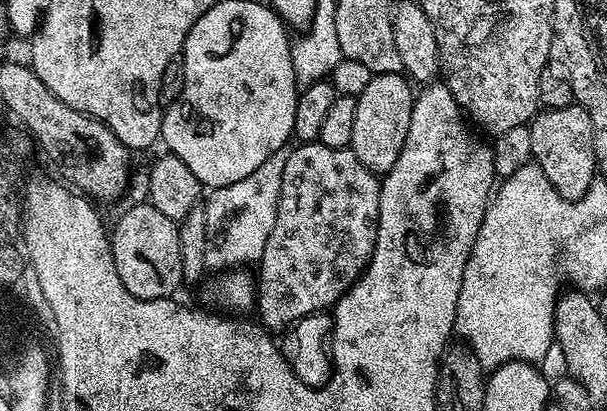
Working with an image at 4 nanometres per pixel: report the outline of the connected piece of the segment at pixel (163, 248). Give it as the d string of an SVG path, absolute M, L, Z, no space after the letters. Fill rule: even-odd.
M135 202L133 206L110 229L109 239L113 250L113 262L117 266L117 274L121 274L121 282L125 282L125 290L142 300L166 300L176 295L175 291L183 284L181 268L181 251L178 246L179 225L174 220L165 218L161 210L157 210L149 202Z

